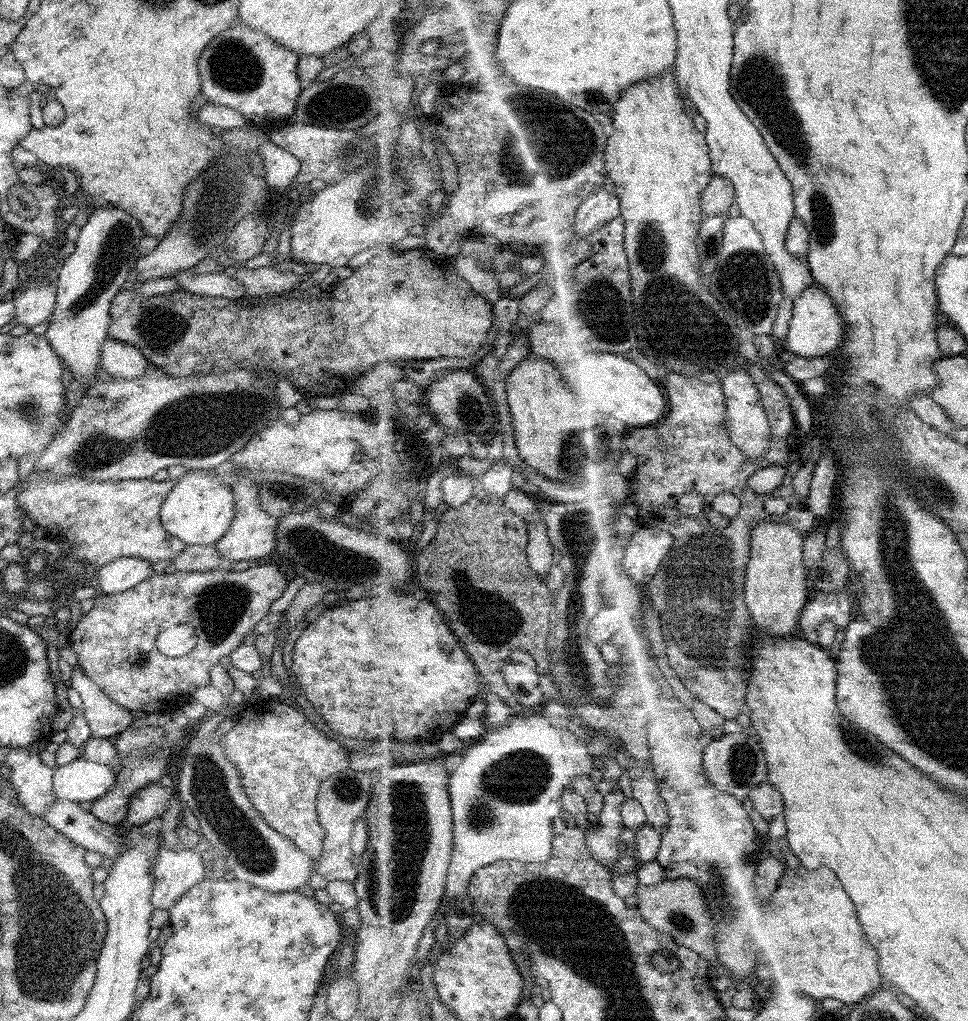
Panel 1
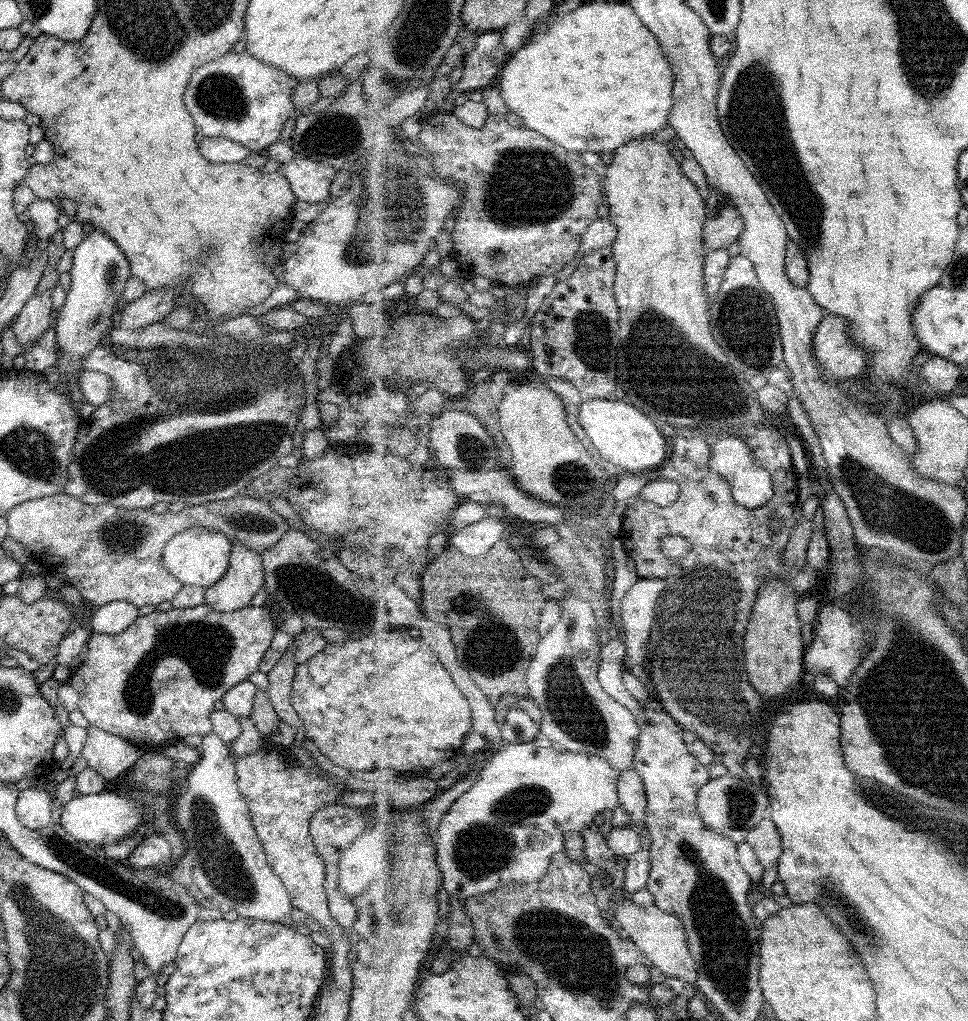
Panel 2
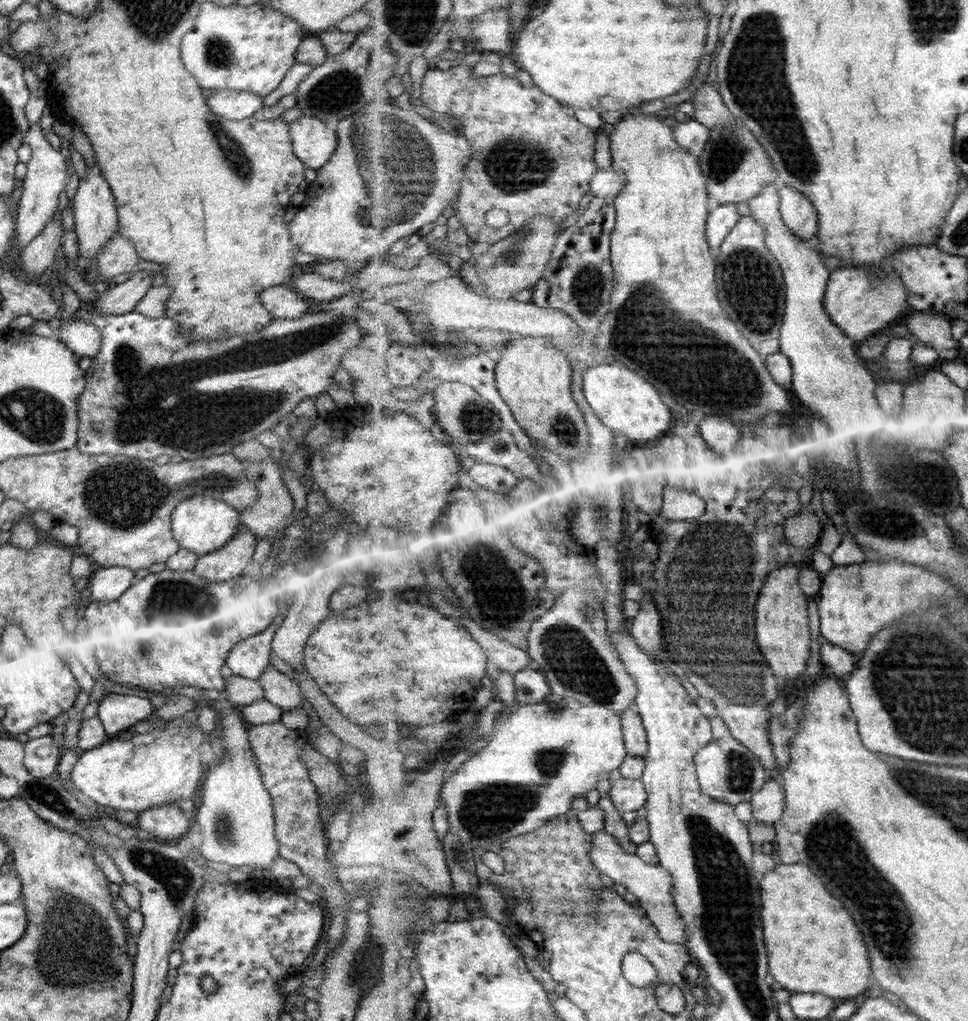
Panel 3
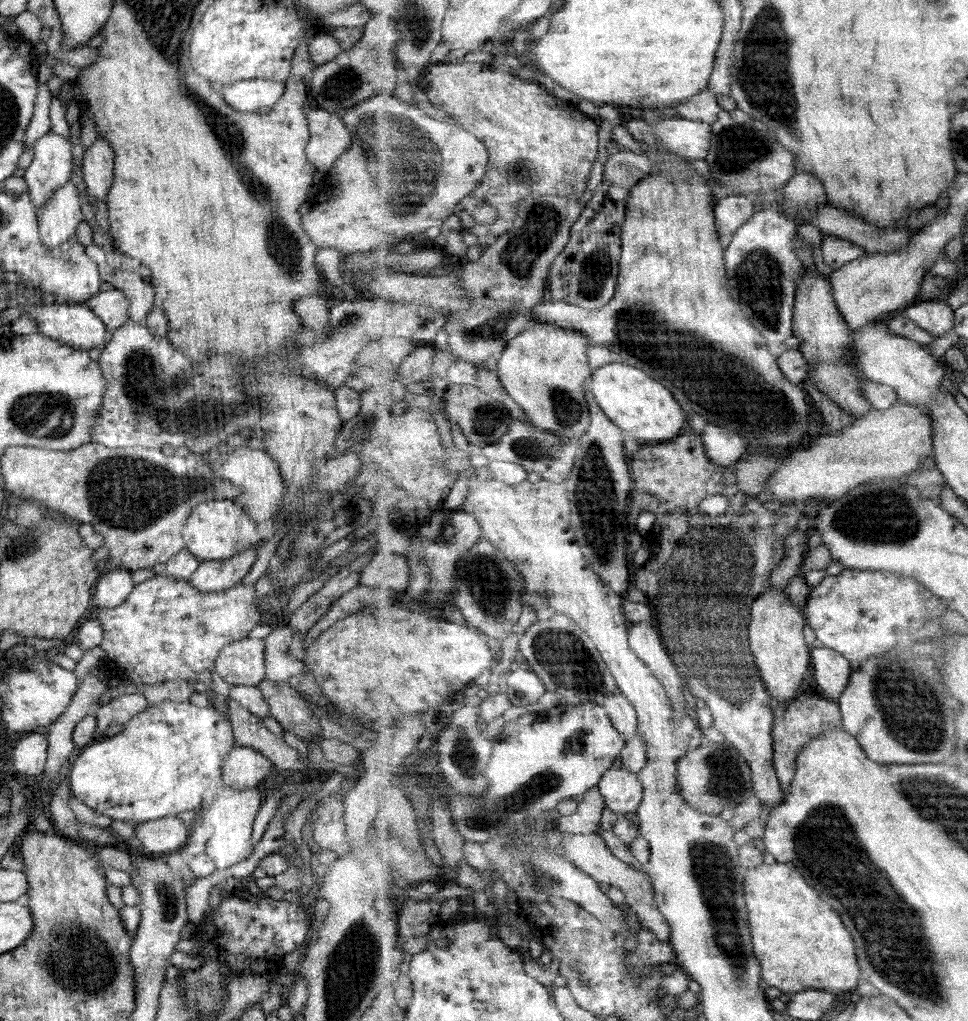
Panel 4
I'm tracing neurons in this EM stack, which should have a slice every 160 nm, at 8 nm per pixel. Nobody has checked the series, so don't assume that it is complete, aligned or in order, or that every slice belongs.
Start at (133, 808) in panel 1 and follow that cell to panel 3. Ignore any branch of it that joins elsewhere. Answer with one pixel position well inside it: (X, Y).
(166, 822)

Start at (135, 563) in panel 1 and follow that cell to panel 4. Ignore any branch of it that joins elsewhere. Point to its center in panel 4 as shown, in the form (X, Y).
(111, 590)

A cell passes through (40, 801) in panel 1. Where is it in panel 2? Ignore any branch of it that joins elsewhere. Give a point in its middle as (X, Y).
(33, 806)

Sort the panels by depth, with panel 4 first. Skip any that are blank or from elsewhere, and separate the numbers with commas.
4, 3, 2, 1

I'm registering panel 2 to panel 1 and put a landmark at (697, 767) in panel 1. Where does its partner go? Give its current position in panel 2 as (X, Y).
(699, 808)

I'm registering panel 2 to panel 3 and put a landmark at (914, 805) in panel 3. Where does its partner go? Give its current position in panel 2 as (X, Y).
(907, 842)

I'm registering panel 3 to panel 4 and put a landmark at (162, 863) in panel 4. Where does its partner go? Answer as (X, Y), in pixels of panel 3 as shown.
(168, 861)

